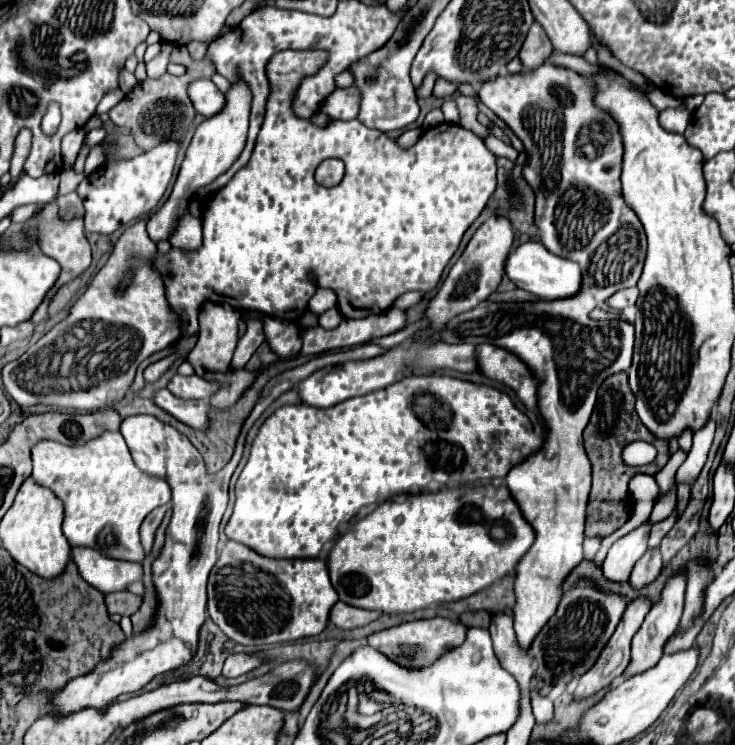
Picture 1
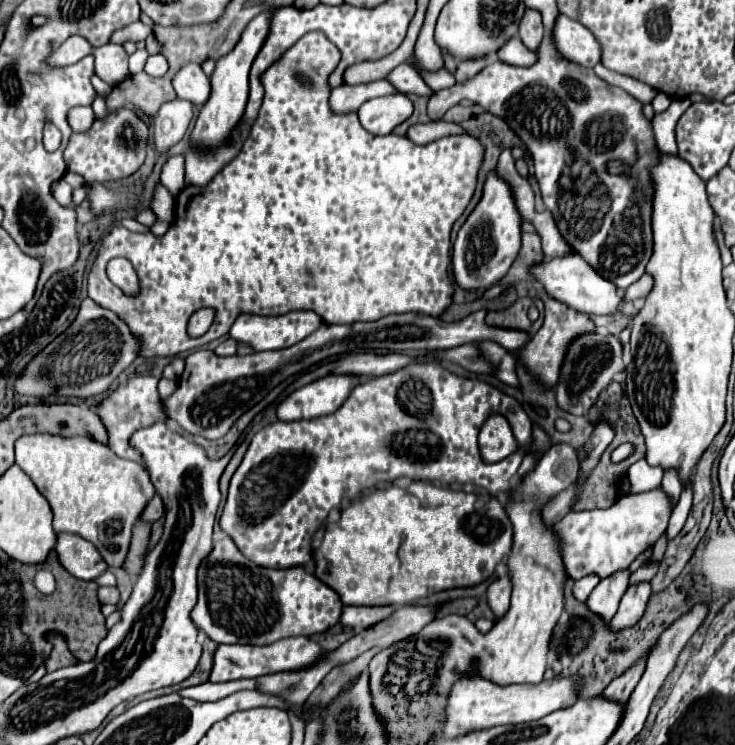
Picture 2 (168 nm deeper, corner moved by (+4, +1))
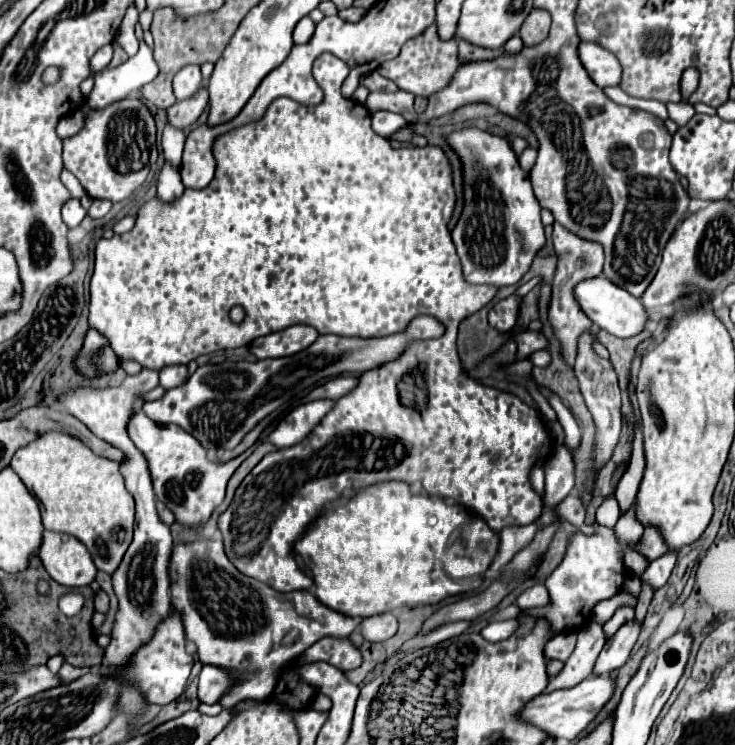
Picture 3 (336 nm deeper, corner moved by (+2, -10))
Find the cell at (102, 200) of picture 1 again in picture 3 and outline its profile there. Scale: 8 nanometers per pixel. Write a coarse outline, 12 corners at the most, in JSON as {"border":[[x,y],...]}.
{"border":[[204,85],[190,99],[168,109],[168,121],[186,129],[208,105]]}

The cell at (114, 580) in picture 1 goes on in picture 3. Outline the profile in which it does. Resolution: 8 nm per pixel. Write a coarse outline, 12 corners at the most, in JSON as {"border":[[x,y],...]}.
{"border":[[44,531],[38,557],[66,587],[96,577],[88,549],[72,535]]}

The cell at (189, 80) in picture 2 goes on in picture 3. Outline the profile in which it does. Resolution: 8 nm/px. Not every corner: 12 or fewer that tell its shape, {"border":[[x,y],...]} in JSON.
{"border":[[200,65],[174,75],[174,95],[188,99],[202,87]]}

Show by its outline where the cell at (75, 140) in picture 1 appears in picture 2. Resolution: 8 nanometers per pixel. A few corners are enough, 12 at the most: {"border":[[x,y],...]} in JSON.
{"border":[[132,110],[72,134],[64,162],[86,182],[120,180],[146,158]]}

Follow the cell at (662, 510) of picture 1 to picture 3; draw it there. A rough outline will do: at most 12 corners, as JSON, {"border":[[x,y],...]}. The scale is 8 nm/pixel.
{"border":[[626,595],[614,599],[594,607],[592,619],[604,625],[614,611],[626,603]]}

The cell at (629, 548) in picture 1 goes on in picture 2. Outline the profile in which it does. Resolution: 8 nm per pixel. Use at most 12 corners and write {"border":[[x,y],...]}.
{"border":[[630,570],[606,576],[586,600],[588,608],[612,620],[628,588]]}

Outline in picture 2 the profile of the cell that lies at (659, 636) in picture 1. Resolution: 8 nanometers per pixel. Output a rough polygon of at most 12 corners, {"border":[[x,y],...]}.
{"border":[[646,656],[612,680],[602,694],[626,700],[646,670]]}

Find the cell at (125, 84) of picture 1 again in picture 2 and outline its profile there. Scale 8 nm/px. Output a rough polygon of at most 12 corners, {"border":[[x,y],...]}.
{"border":[[120,44],[94,48],[96,74],[116,86],[128,72]]}

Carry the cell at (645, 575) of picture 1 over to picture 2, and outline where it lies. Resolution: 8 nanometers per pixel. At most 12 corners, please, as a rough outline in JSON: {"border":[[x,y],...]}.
{"border":[[632,584],[612,618],[622,630],[640,620],[652,588]]}

